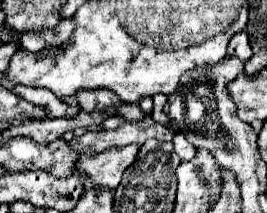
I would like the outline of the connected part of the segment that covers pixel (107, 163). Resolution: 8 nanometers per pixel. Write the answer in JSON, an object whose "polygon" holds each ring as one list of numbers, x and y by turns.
{"polygon":[[129,144,123,148,109,148,99,154,81,154,77,162,77,172,91,178,97,186,117,188,121,176,131,162,135,162,139,146]]}

